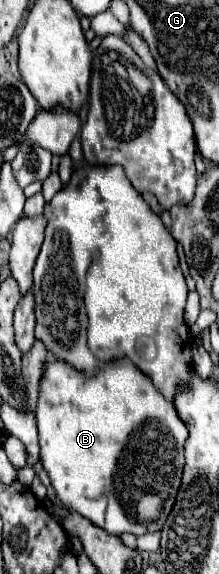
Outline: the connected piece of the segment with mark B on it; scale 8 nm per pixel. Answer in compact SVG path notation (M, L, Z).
M126 358L110 360L110 364L104 364L90 376L62 360L46 362L34 416L40 434L40 462L50 476L58 500L66 508L116 536L124 532L140 536L162 530L180 488L182 446L188 438L188 428L178 418L174 404L154 388L150 376L138 372Z

